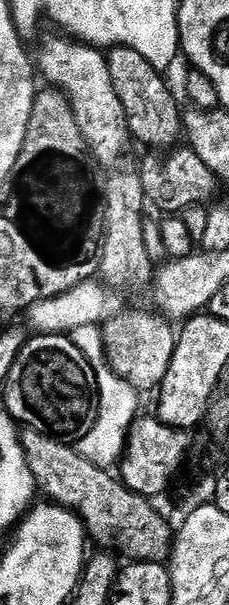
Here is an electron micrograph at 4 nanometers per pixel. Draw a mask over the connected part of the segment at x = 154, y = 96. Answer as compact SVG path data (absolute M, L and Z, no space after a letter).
M117 45L107 52L107 57L114 89L128 118L129 132L152 147L168 149L179 144L182 139L182 111L180 115L180 107L164 80L165 76L156 71L154 65L150 65L150 61L146 61L146 57L142 57L142 53L133 47Z

